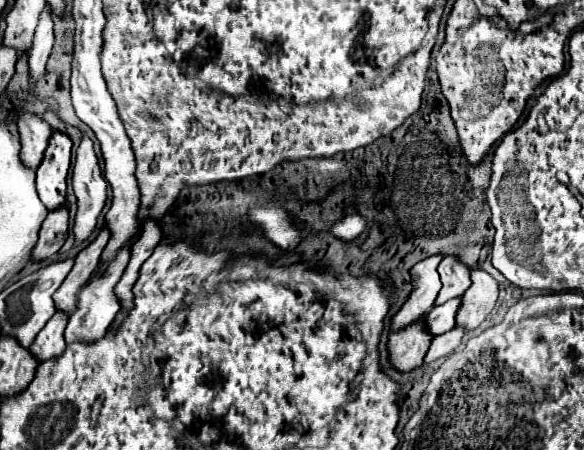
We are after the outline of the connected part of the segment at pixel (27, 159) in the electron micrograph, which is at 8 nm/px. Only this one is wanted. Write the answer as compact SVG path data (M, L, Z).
M24 114L18 120L18 134L20 134L20 144L22 144L20 160L26 168L36 170L52 134L50 126L36 114Z

